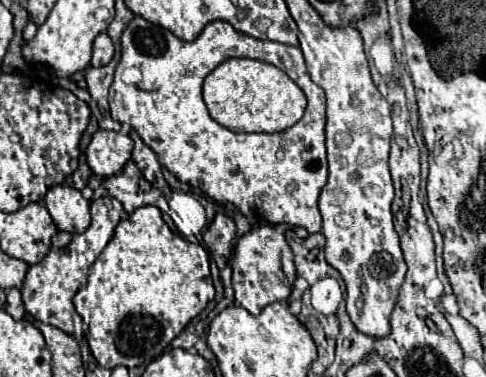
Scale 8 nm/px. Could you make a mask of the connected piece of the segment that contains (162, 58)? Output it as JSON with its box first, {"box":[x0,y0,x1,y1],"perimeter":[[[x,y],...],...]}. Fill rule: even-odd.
{"box":[108,16,328,234],"perimeter":[[[134,16],[130,20],[130,26],[126,26],[126,30],[122,32],[122,58],[120,58],[120,64],[116,66],[108,104],[110,104],[110,116],[120,124],[122,122],[130,124],[138,132],[138,136],[144,140],[144,144],[154,150],[154,154],[158,156],[158,162],[166,166],[168,172],[174,174],[180,182],[192,188],[200,188],[206,196],[210,196],[216,202],[234,204],[248,220],[258,218],[268,224],[302,226],[310,234],[322,230],[318,194],[322,186],[326,186],[326,178],[328,178],[325,145],[326,98],[322,88],[318,90],[318,86],[310,80],[300,48],[252,38],[248,34],[234,30],[228,22],[220,22],[220,20],[210,22],[196,40],[184,42],[176,38],[172,32],[166,32],[162,26],[156,26],[144,20],[142,16]],[[228,58],[262,60],[284,70],[308,96],[308,108],[304,116],[288,130],[274,132],[274,134],[236,134],[220,126],[218,122],[214,122],[202,100],[200,88],[202,88],[204,78]],[[132,66],[142,72],[142,80],[136,86],[128,86],[120,78],[122,70],[132,68]]]}

